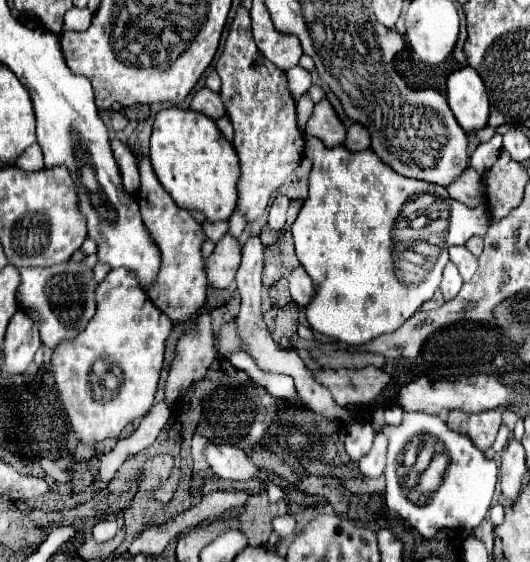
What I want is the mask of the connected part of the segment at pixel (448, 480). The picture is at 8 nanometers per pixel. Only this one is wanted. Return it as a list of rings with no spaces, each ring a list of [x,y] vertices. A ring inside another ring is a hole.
[[[405,413],[403,421],[397,427],[385,427],[383,433],[389,439],[409,439],[413,435],[433,435],[439,439],[449,455],[449,467],[443,477],[441,487],[429,495],[427,505],[415,505],[407,497],[407,489],[401,481],[399,475],[387,475],[385,467],[385,503],[391,511],[399,513],[403,519],[407,519],[413,527],[423,537],[433,537],[441,529],[465,529],[473,531],[487,515],[495,483],[497,483],[497,465],[495,461],[487,459],[465,435],[451,431],[445,421],[439,415],[427,415],[427,413]]]

